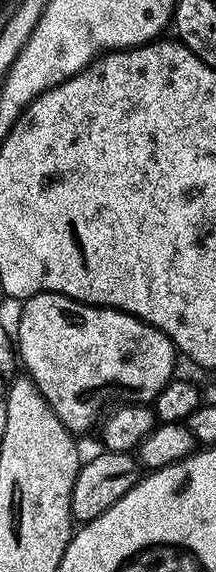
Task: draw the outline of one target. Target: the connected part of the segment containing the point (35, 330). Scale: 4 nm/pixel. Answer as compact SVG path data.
M42 292L30 296L28 300L22 301L20 308L23 309L19 312L18 359L22 367L23 364L27 367L24 368L26 375L31 377L37 390L41 390L53 414L61 418L61 422L72 434L87 432L94 424L96 427L101 413L112 402L150 405L176 375L175 343L152 324L146 324L127 312L83 304L80 300L62 296L59 292Z

